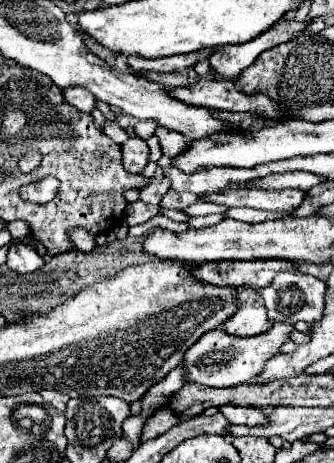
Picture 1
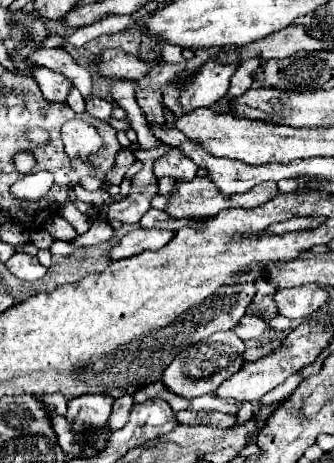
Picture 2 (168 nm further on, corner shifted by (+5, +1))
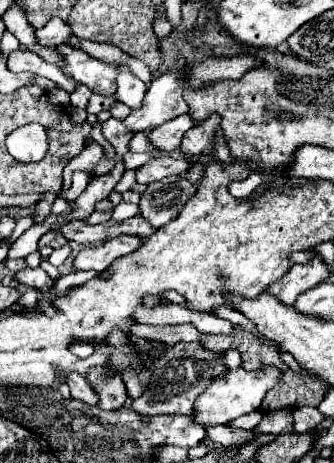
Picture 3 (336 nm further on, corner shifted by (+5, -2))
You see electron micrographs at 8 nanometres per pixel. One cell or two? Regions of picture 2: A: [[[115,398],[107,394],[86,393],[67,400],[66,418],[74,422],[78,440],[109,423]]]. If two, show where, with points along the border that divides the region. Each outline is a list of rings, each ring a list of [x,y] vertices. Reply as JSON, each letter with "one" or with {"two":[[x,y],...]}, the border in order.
{"A":"one"}

